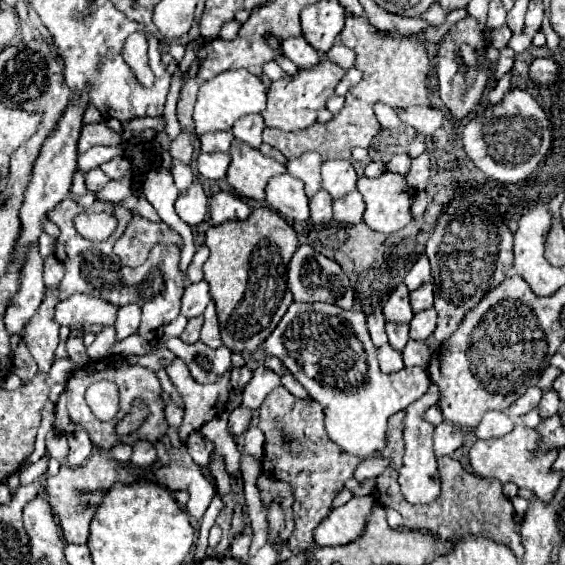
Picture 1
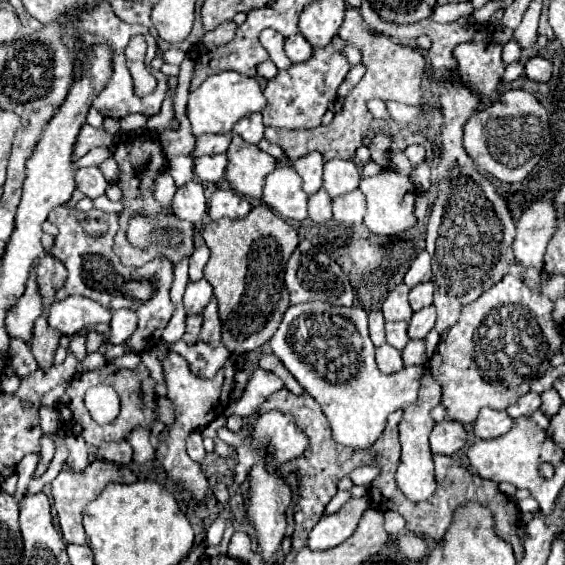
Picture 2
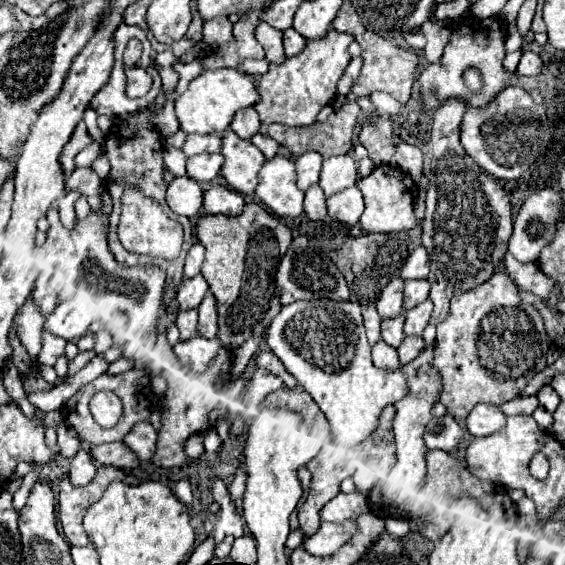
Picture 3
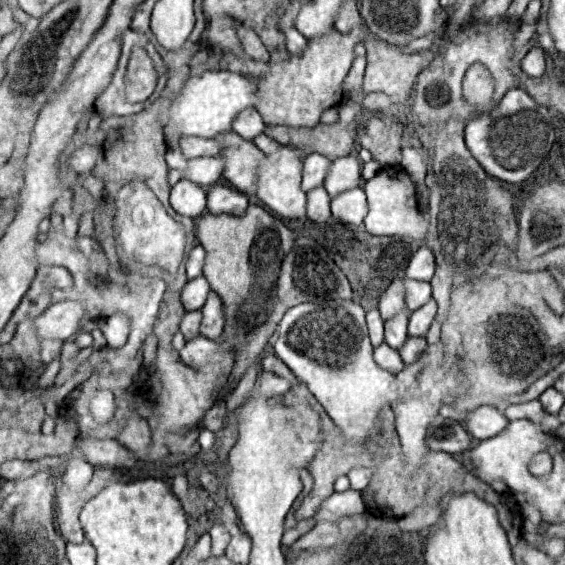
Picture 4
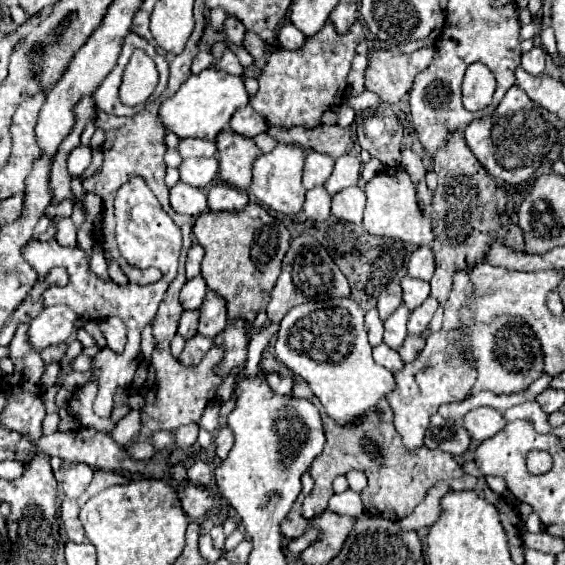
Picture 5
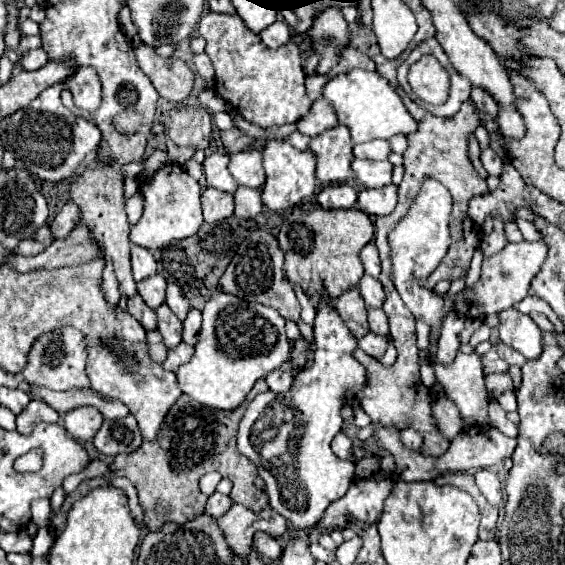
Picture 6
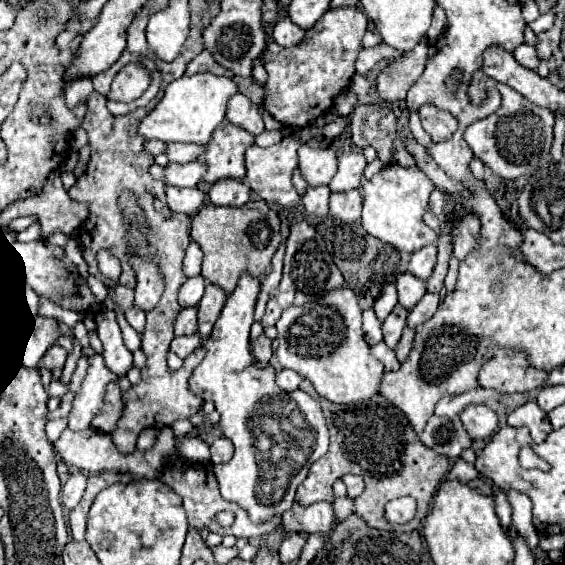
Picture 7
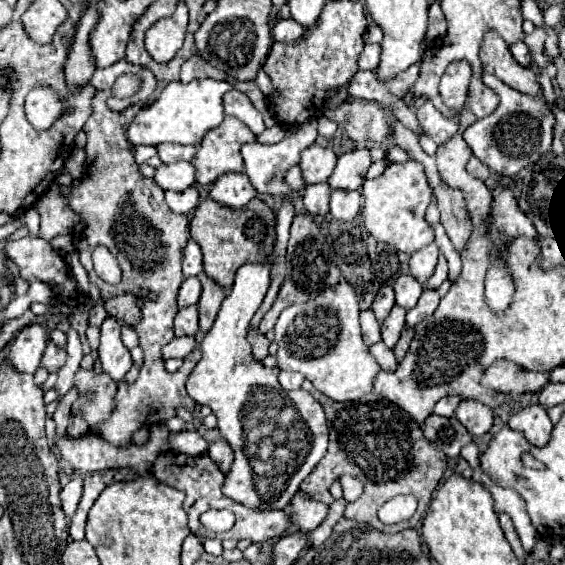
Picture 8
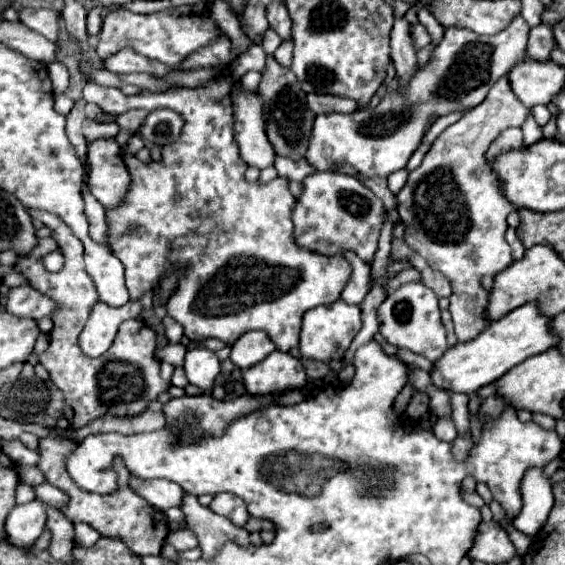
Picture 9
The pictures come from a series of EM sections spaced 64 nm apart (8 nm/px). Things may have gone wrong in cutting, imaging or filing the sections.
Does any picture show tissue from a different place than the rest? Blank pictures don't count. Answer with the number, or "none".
9

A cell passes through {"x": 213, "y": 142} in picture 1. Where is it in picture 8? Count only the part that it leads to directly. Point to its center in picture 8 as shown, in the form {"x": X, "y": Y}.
{"x": 169, "y": 153}

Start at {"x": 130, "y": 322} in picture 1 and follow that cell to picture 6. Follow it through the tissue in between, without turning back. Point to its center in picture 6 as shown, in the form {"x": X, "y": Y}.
{"x": 449, "y": 342}

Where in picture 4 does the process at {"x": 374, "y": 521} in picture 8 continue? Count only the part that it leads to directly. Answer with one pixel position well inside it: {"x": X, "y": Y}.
{"x": 389, "y": 496}

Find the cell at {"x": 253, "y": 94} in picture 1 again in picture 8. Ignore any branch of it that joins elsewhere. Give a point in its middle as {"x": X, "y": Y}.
{"x": 184, "y": 113}

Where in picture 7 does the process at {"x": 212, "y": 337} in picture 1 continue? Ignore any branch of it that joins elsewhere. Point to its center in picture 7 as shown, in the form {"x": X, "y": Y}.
{"x": 210, "y": 307}

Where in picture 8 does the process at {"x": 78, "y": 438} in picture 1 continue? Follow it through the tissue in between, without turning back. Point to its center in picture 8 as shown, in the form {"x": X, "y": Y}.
{"x": 71, "y": 494}

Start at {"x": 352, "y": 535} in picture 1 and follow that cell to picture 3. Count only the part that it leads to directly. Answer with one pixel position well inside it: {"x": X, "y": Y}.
{"x": 330, "y": 537}

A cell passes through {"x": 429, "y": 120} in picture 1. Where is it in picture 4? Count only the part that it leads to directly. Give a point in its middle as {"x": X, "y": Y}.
{"x": 377, "y": 102}

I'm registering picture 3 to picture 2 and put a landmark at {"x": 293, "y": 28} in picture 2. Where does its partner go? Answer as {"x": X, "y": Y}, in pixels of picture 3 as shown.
{"x": 289, "y": 26}

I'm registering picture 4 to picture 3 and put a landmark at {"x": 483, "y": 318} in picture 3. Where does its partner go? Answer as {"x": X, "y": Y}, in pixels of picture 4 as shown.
{"x": 487, "y": 320}

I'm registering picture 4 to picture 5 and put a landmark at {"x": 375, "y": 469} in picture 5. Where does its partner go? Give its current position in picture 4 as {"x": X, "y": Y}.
{"x": 375, "y": 469}

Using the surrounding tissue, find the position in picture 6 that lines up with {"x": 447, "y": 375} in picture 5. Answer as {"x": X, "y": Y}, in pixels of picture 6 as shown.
{"x": 117, "y": 375}

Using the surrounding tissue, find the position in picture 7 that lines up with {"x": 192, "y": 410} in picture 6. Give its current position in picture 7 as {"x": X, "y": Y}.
{"x": 372, "y": 410}

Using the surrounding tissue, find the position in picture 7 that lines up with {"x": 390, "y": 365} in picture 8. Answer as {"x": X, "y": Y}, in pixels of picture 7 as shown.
{"x": 390, "y": 365}

